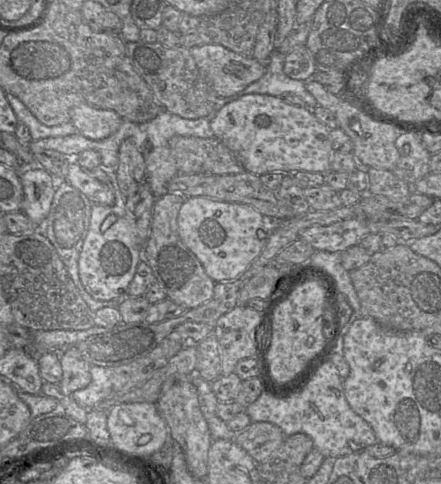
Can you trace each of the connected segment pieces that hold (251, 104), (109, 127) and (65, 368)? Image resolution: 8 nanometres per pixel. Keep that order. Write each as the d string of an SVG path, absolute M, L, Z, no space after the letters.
M246 93L246 94L239 94L237 96L232 96L223 99L229 99L229 100L226 101L209 119L210 127L212 129L214 137L219 139L235 154L235 156L238 158L239 162L242 164L246 172L260 176L262 174L271 173L271 172L293 174L294 172L305 171L305 172L317 172L317 173L325 174L331 171L330 154L333 151L330 143L331 130L325 124L323 124L317 119L312 109L309 109L308 107L298 107L289 104L279 96L271 96L267 94Z
M80 104L70 110L70 121L83 136L102 140L117 132L123 118L113 110Z
M66 347L60 352L62 379L59 383L63 395L71 397L76 390L85 388L91 381L91 365L82 359L75 347Z

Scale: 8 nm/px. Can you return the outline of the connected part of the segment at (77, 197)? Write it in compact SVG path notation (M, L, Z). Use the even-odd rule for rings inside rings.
M67 182L58 184L55 190L53 201L49 213L44 220L38 225L38 231L46 236L52 245L55 247L58 255L64 263L66 270L73 280L79 294L86 302L88 307L93 311L101 308L117 308L124 300L130 298L126 293L120 295L118 298L109 301L96 300L90 296L80 282L78 273L78 260L80 252L89 230L91 209L93 207L91 202L83 193L69 185Z

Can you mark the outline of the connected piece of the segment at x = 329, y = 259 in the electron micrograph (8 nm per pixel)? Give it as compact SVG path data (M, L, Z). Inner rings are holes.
M316 251L309 260L310 263L308 263L307 266L309 268L314 267L326 270L334 277L337 282L338 292L346 297L349 306L352 307L355 313L356 319L357 317L363 316L361 304L352 284L350 273L341 263L340 254L339 252Z

